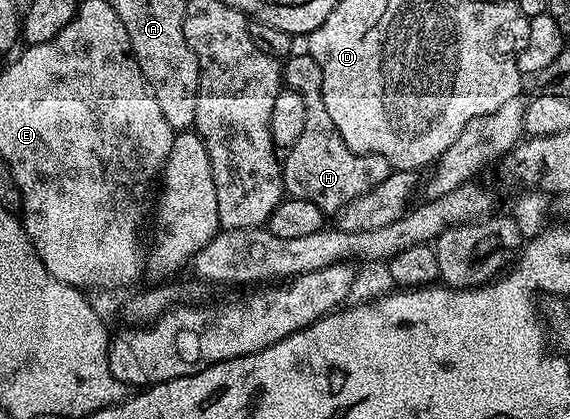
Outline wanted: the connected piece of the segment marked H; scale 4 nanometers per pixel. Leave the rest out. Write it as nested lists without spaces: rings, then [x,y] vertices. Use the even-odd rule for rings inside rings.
[[[289,55],[283,62],[283,82],[288,89],[303,96],[307,108],[307,125],[299,135],[299,140],[284,155],[281,162],[281,179],[288,197],[311,200],[326,215],[336,215],[344,206],[351,204],[359,196],[371,192],[391,173],[389,161],[378,154],[357,154],[339,136],[331,116],[327,116],[327,104],[323,104],[323,72],[311,55]]]

